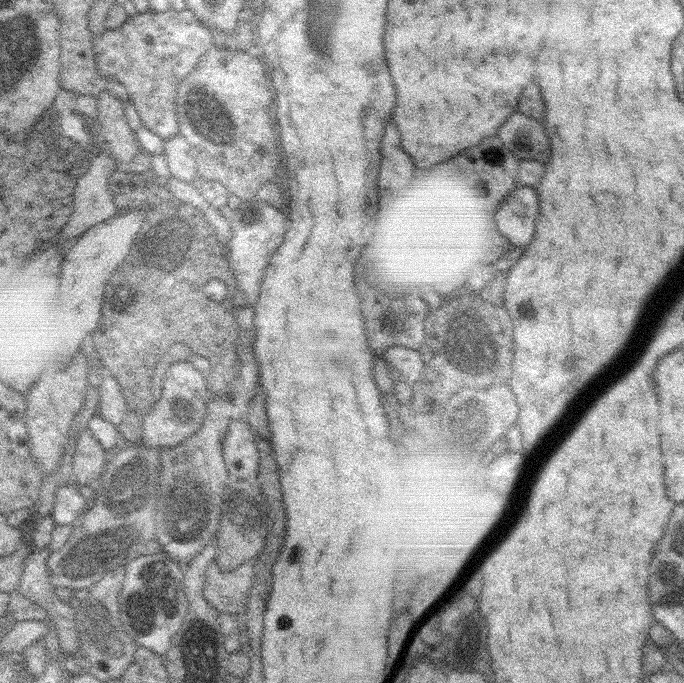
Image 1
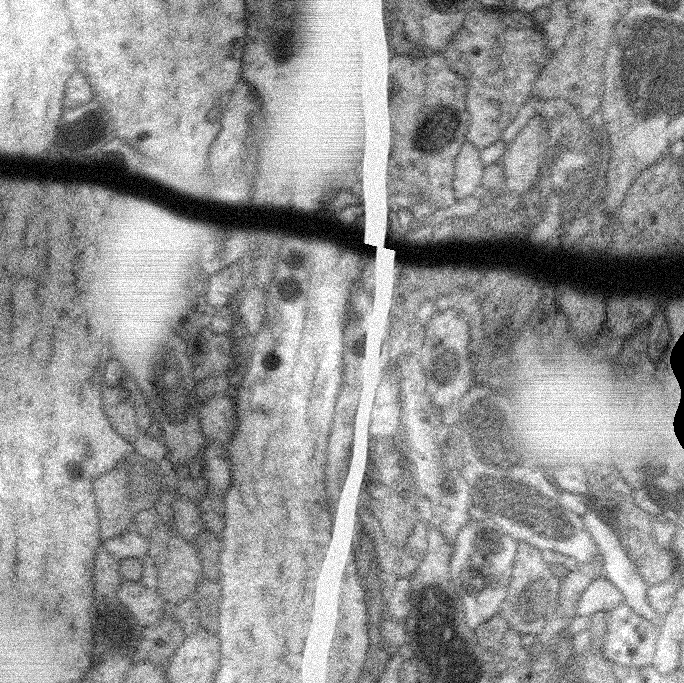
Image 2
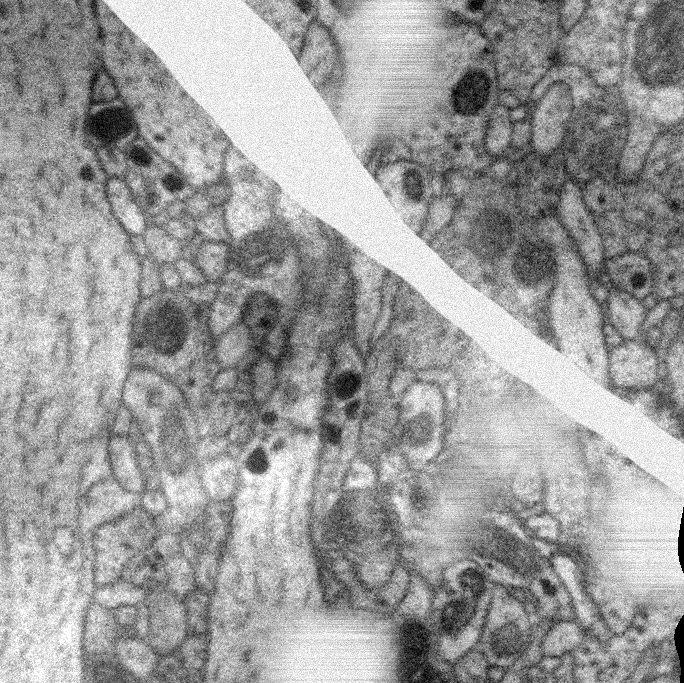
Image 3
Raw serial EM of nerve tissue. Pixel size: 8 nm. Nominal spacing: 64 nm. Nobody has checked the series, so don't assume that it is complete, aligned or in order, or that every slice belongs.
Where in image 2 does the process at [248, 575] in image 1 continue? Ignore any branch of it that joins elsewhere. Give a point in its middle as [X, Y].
[394, 561]

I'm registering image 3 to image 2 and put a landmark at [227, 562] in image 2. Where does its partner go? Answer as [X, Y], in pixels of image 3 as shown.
[214, 609]

